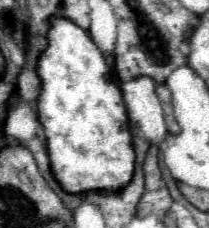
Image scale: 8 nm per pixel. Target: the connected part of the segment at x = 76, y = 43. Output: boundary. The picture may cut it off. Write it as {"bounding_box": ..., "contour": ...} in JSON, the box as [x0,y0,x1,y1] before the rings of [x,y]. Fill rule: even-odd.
{"bounding_box":[36,16,134,192],"contour":[[[52,16],[48,46],[38,58],[40,94],[36,100],[50,166],[66,192],[116,190],[132,178],[134,144],[120,92],[120,80],[92,36],[68,18]]]}

